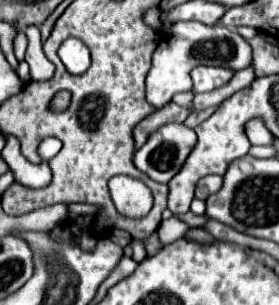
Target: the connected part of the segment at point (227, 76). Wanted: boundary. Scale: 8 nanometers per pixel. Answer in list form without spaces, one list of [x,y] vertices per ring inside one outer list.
[[[199,66],[191,72],[193,78],[193,94],[199,92],[211,92],[223,84],[227,84],[233,78],[231,70],[225,68],[209,68],[209,66]]]

